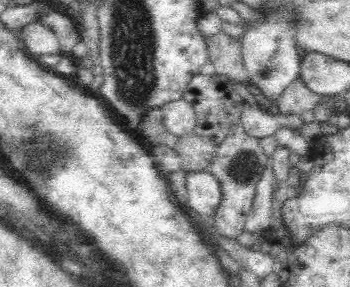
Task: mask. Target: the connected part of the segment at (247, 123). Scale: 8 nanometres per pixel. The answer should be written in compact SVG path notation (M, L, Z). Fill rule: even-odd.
M246 102L240 115L240 123L244 126L245 132L255 138L263 138L274 134L283 126L291 129L304 127L304 122L299 115L285 115L282 113L268 114L265 110L260 111L259 107L253 107Z

